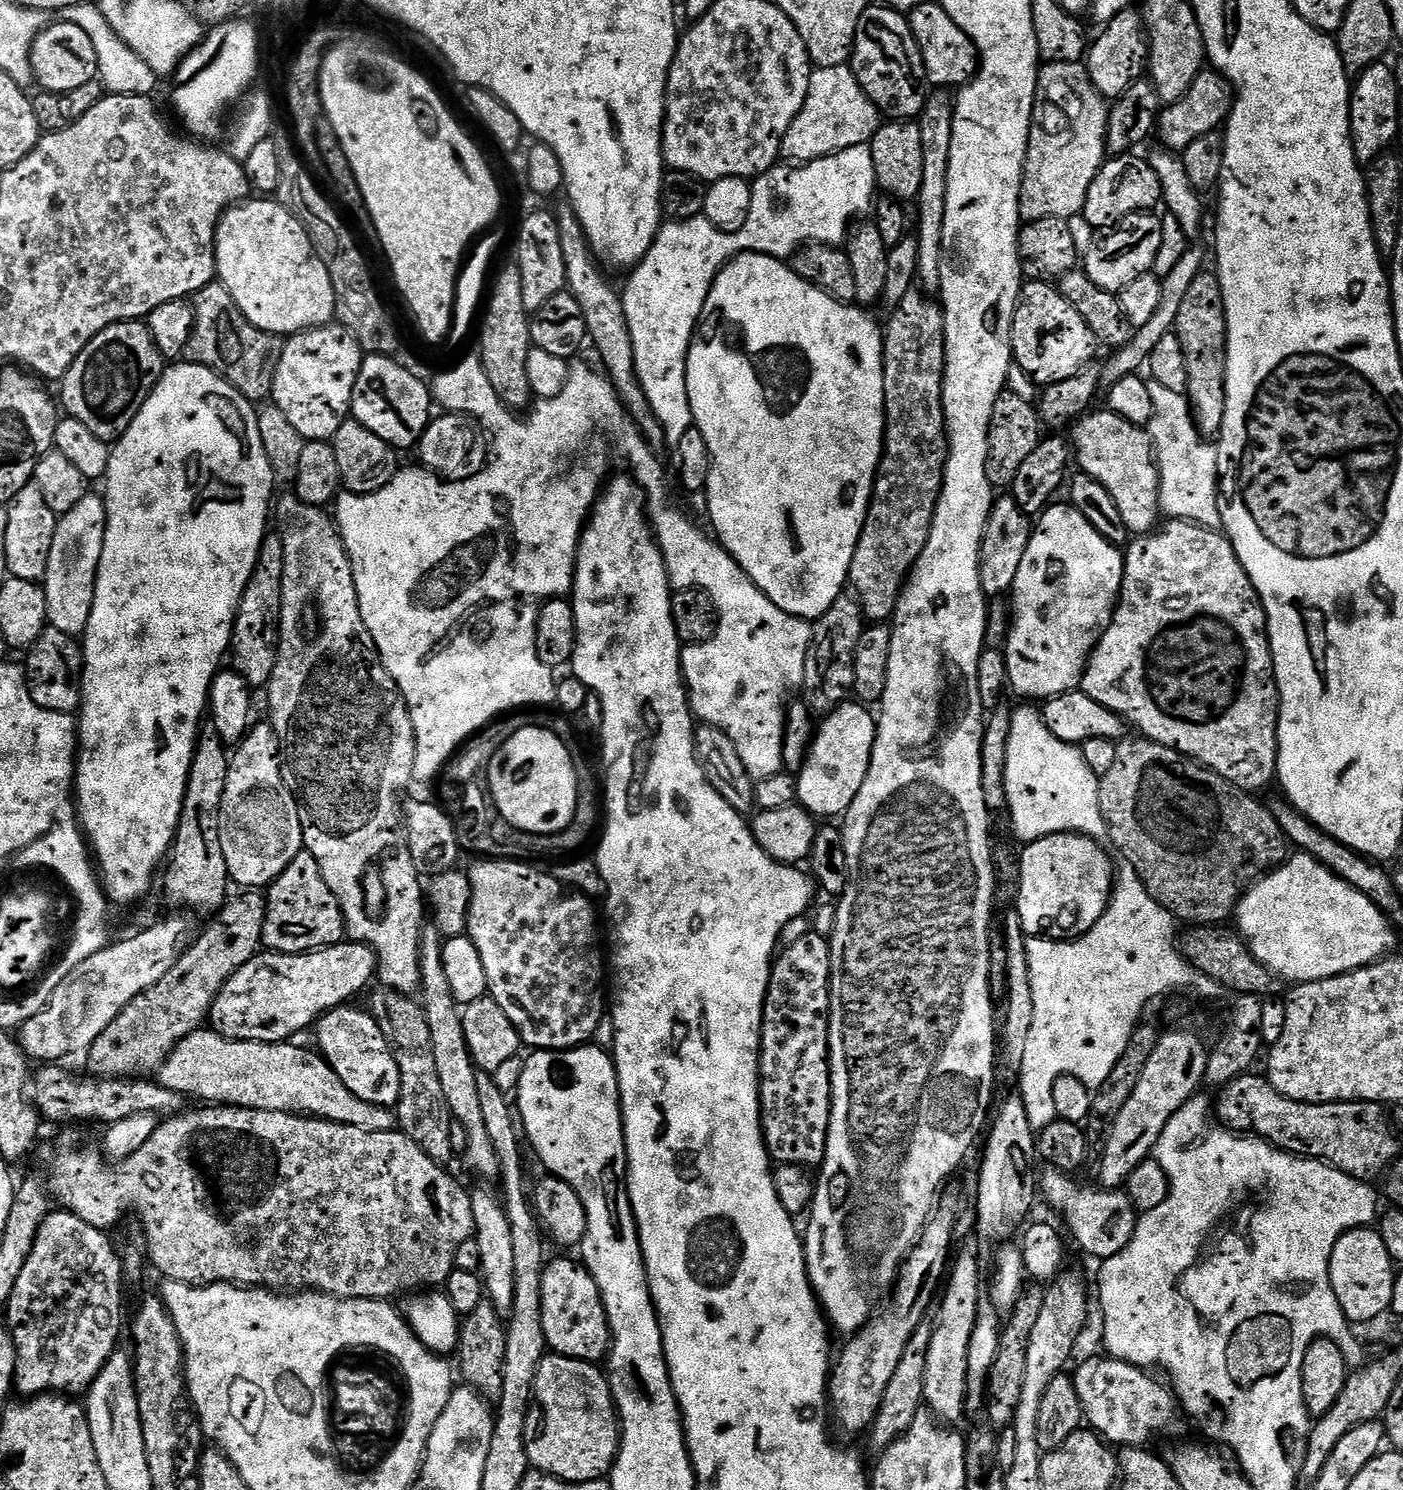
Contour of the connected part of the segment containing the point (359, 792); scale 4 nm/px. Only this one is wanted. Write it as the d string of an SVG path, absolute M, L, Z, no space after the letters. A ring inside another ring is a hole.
M295 494L284 496L274 508L274 516L280 519L278 535L284 546L286 562L282 570L282 606L280 607L280 646L276 654L276 665L272 671L272 678L266 685L268 692L268 708L272 711L270 723L280 739L280 755L284 769L284 781L286 786L296 794L300 806L300 821L302 822L302 834L304 835L304 848L318 862L318 870L322 870L322 878L326 878L326 886L338 898L340 909L344 915L344 926L349 941L367 944L375 949L377 964L376 971L378 980L385 988L392 988L395 992L412 994L420 986L420 933L426 927L424 921L424 908L426 912L426 892L420 883L422 877L416 871L414 862L410 858L408 849L408 833L404 831L404 814L402 811L402 799L400 791L407 784L413 783L412 771L416 765L416 735L414 734L414 722L410 722L410 714L394 678L386 670L386 666L380 660L374 648L374 638L364 625L364 619L358 606L358 590L354 586L354 574L348 552L344 549L344 542L340 535L339 527L331 515L327 516L324 508L315 508L309 504L303 504ZM316 603L316 612L321 616L320 629L316 636L308 636L304 629L304 615L308 607Z

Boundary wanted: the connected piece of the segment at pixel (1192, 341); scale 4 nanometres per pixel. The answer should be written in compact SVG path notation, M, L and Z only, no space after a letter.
M1205 270L1194 278L1186 299L1178 309L1174 331L1178 342L1182 342L1182 354L1186 354L1186 375L1190 378L1186 395L1188 407L1192 410L1192 421L1205 437L1215 437L1226 414L1228 369L1228 323L1224 321L1222 286L1215 271Z

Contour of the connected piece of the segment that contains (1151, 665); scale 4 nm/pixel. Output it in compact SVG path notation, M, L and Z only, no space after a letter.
M1169 519L1167 523L1164 529L1161 527L1147 534L1137 535L1127 545L1124 552L1124 577L1120 587L1120 598L1116 601L1116 610L1112 614L1110 626L1102 634L1102 638L1096 643L1096 649L1088 658L1082 691L1090 698L1094 698L1094 702L1106 706L1106 710L1122 717L1125 725L1132 727L1133 724L1143 739L1153 740L1155 744L1181 752L1202 767L1209 768L1210 771L1226 778L1231 784L1237 784L1245 792L1260 794L1271 780L1273 783L1277 779L1276 759L1280 753L1276 737L1280 721L1280 691L1276 685L1272 647L1268 641L1268 615L1264 612L1264 603L1260 601L1260 596L1250 582L1227 535L1211 528L1203 528L1201 524L1192 524L1189 520Z

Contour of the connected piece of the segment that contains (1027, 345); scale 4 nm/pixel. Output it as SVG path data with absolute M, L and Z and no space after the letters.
M1028 280L1020 289L1012 323L1012 355L1017 369L1021 368L1034 383L1047 386L1070 378L1079 368L1093 363L1098 341L1090 326L1060 292L1059 287L1043 280Z

